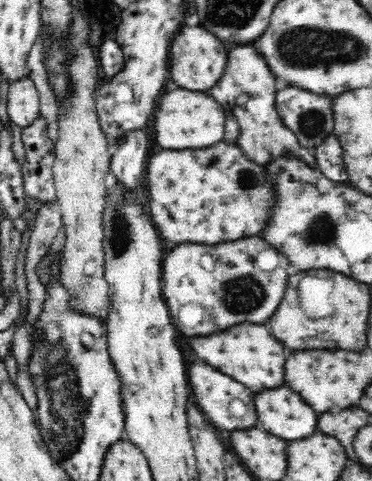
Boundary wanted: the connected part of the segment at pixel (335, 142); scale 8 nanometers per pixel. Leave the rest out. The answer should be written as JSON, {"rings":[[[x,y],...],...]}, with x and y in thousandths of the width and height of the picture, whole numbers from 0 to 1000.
{"rings":[[[895,277],[847,308],[855,362],[898,378],[935,380],[935,360],[922,339],[922,312],[909,285]]]}

